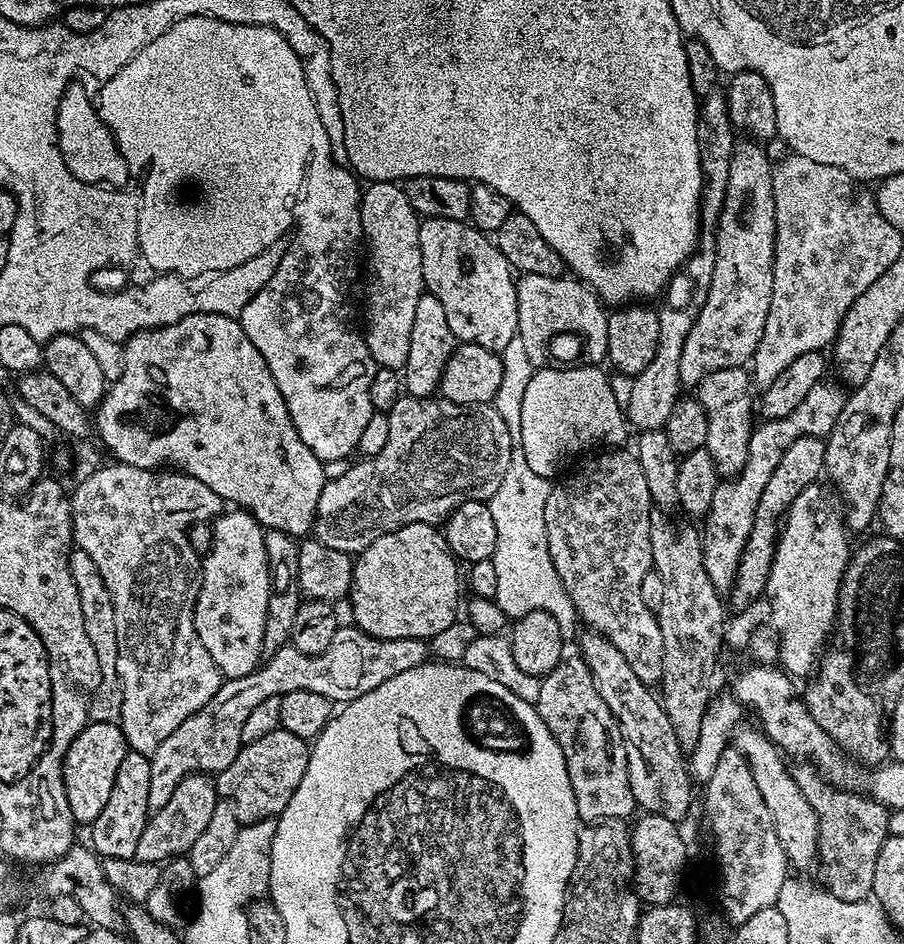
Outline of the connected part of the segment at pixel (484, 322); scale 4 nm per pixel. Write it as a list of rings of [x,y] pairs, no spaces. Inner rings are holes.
[[[434,216],[421,224],[424,225],[418,229],[418,235],[422,250],[422,278],[427,295],[442,302],[442,307],[446,309],[446,323],[459,343],[482,346],[497,354],[503,352],[518,330],[518,298],[512,265],[495,243],[471,223]]]

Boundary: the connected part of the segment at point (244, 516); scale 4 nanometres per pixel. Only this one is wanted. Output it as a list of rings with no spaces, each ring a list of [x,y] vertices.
[[[243,510],[225,511],[216,517],[211,527],[211,551],[202,560],[200,593],[194,610],[194,630],[198,630],[198,638],[202,638],[202,646],[206,646],[210,658],[214,658],[214,666],[219,670],[221,677],[233,680],[255,672],[265,655],[263,638],[266,630],[266,612],[272,593],[272,579],[264,541],[266,530],[254,519],[251,512]]]

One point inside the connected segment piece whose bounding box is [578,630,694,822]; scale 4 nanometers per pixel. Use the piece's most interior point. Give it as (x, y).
(659, 772)

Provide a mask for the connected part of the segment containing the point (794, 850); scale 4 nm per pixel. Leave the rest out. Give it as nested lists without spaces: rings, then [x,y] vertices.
[[[741,727],[737,731],[734,737],[735,751],[744,755],[750,772],[754,774],[754,782],[766,801],[766,810],[770,810],[770,818],[774,818],[774,830],[778,830],[778,842],[782,842],[782,850],[786,850],[789,865],[793,869],[815,869],[818,864],[818,818],[814,814],[814,806],[806,802],[806,794],[802,794],[798,782],[794,782],[792,768],[780,747],[759,727],[748,727]]]

